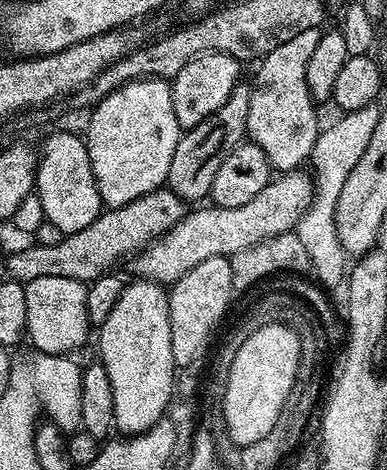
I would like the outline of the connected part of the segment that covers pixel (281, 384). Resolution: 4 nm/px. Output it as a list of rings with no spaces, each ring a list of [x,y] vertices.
[[[283,323],[255,331],[238,349],[238,355],[230,365],[230,379],[222,404],[222,422],[236,447],[255,443],[273,430],[299,375],[299,357],[298,335]]]

